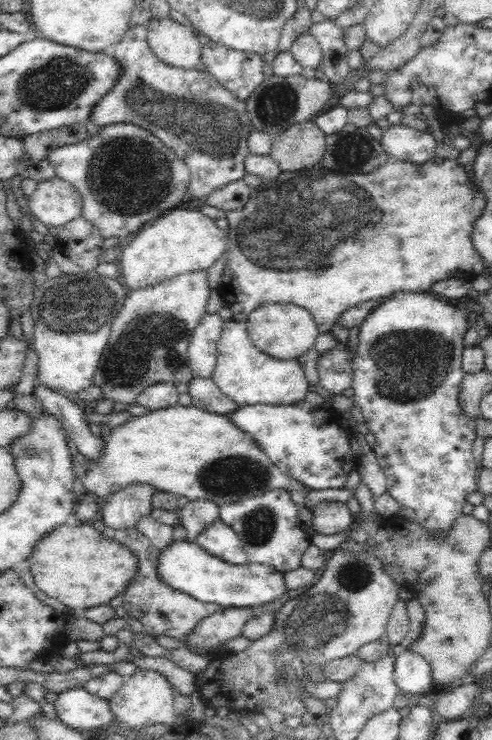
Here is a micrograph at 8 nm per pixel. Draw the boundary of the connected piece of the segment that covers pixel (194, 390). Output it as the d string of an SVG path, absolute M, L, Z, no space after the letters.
M193 376L189 380L188 393L192 405L219 415L228 414L240 407L231 398L222 394L211 378Z

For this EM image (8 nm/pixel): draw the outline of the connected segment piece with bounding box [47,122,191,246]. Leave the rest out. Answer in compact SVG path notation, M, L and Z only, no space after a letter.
M118 122L102 126L97 136L89 135L86 140L76 144L65 144L52 149L47 154L55 175L78 189L82 195L82 218L92 223L106 240L115 237L119 246L125 245L131 232L141 229L146 222L152 222L168 210L185 204L190 171L186 163L176 153L164 146L162 141L141 126L129 122Z

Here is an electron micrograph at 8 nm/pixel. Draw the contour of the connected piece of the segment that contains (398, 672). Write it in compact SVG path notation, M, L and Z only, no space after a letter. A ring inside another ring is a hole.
M400 650L394 661L394 682L402 692L433 695L439 691L431 675L430 664L415 652Z

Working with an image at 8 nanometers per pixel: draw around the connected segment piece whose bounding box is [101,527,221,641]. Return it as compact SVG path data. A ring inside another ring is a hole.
M106 527L101 532L106 538L115 540L129 548L133 556L138 559L136 578L130 582L128 590L124 594L122 607L126 609L127 616L137 618L143 624L143 630L155 636L171 636L178 640L184 640L200 620L218 612L221 606L216 603L205 603L195 600L184 592L171 588L158 577L157 566L159 551L152 549L151 540L146 538L136 528L131 527L123 530Z

